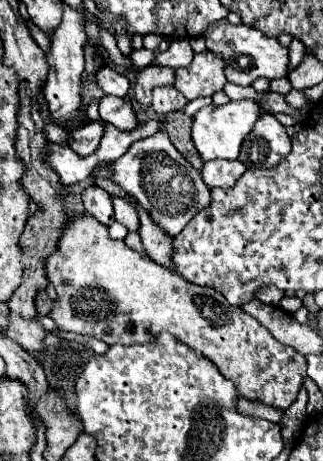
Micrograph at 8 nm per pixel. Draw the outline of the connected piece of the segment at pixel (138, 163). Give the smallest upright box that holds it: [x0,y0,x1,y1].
[92,132,211,236]

